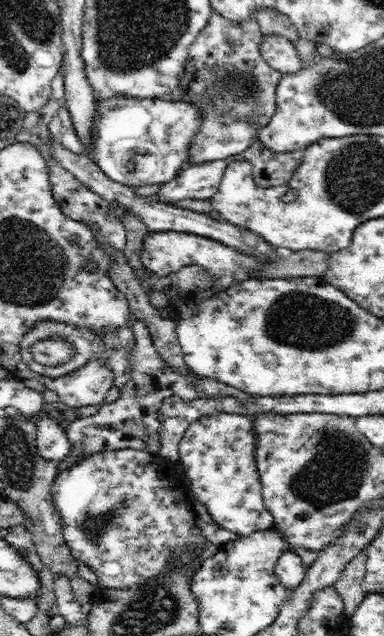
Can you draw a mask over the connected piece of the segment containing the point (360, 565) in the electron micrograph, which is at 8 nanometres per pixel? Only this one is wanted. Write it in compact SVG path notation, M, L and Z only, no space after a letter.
M367 547L357 556L354 556L349 564L341 572L341 576L335 581L333 587L341 595L343 600L344 617L350 618L359 604L365 598L362 590L362 581L366 572L365 563L367 561Z

